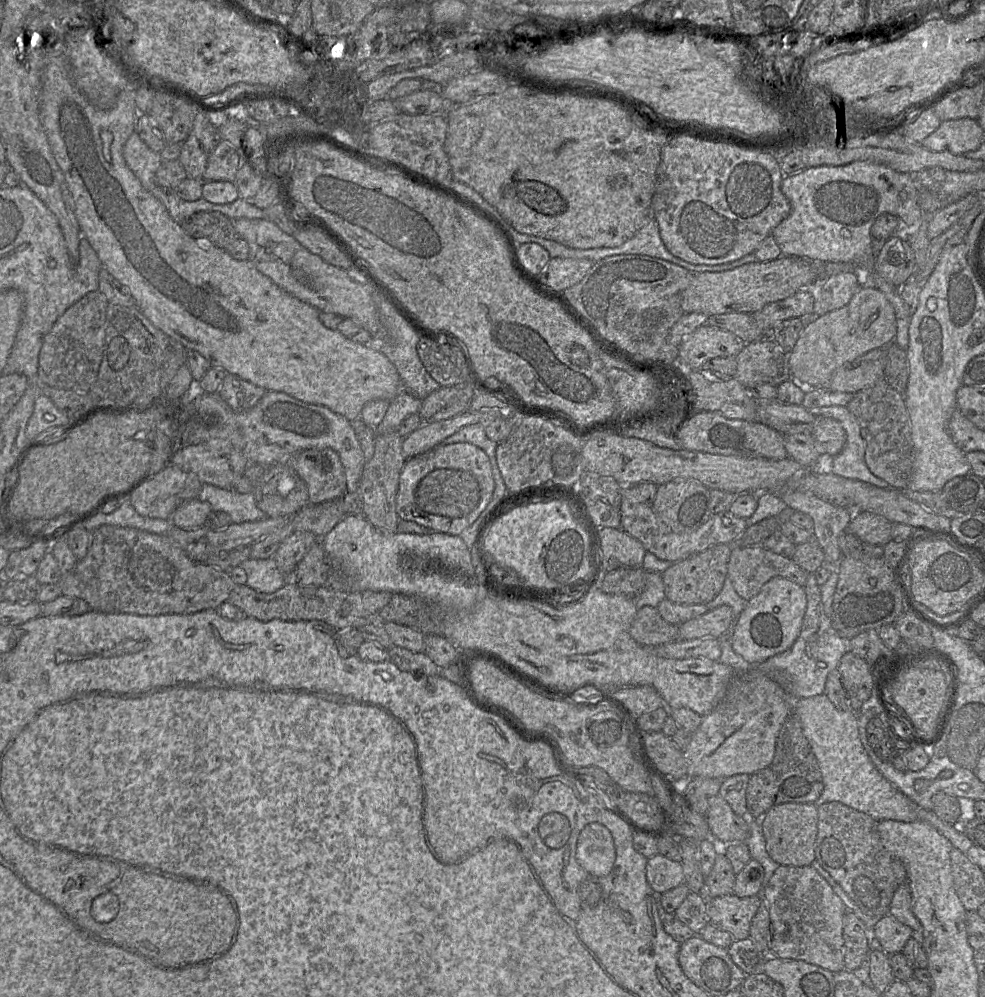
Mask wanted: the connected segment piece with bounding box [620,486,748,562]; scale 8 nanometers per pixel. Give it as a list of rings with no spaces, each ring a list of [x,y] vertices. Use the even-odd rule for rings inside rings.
[[[637,486],[621,487],[620,528],[640,541],[646,551],[651,552],[661,560],[678,562],[694,554],[700,553],[717,544],[730,543],[739,537],[747,528],[747,520],[726,511],[713,514],[709,520],[698,529],[689,533],[674,533],[656,517],[650,505],[641,501]]]

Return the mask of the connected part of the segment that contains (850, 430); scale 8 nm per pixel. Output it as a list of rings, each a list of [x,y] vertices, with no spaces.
[[[827,406],[809,410],[815,416],[837,420],[846,434],[843,449],[823,468],[838,476],[862,481],[879,488],[891,488],[883,479],[871,473],[864,460],[865,440],[861,436],[861,429],[854,415],[846,406]]]

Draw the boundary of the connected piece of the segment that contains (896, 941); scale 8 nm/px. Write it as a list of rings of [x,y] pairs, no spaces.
[[[889,913],[884,915],[874,926],[874,937],[882,945],[882,951],[888,955],[901,952],[913,932],[910,927],[900,923]]]

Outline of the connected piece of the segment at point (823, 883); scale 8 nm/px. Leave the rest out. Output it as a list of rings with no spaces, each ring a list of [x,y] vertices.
[[[780,865],[762,888],[761,898],[767,903],[771,922],[770,956],[782,960],[803,960],[832,973],[845,969],[843,917],[848,911],[828,882],[811,866]]]

